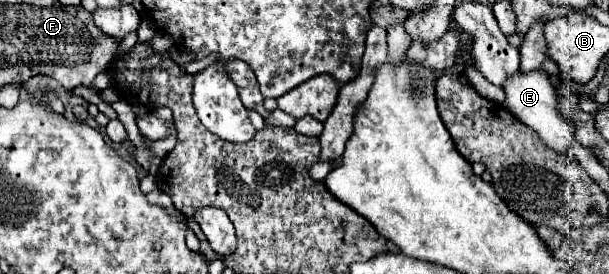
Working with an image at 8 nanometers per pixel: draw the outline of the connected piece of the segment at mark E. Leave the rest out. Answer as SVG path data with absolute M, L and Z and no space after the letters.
M518 71L518 75L514 75L504 83L504 91L506 91L504 105L512 111L514 117L518 117L522 123L532 127L546 147L550 147L560 155L570 155L570 143L576 137L576 127L560 113L558 97L544 71L532 71L532 73Z

